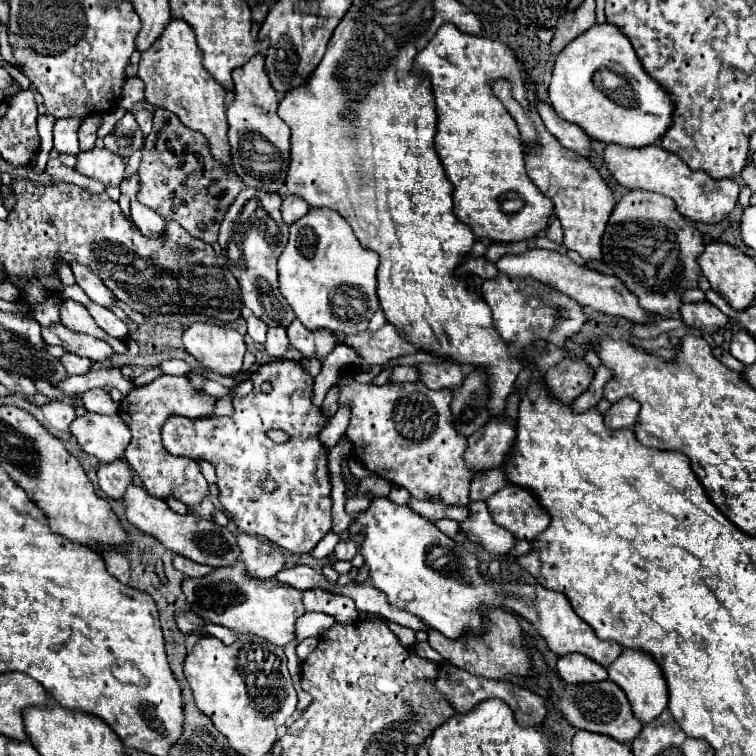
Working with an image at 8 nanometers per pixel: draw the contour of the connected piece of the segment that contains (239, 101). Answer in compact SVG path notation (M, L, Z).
M261 53L253 55L243 67L233 71L233 101L227 107L227 123L229 123L229 145L239 147L241 145L241 135L245 133L259 133L263 135L273 147L279 149L281 157L289 157L289 127L281 121L277 115L277 93L271 87L269 75L265 73L265 59Z

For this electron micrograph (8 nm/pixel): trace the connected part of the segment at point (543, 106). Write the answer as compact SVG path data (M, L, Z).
M537 101L537 109L549 133L553 133L563 147L571 149L581 157L589 157L593 153L593 139L585 137L585 131L577 129L577 125L569 125L565 119L553 113L553 107L547 101Z

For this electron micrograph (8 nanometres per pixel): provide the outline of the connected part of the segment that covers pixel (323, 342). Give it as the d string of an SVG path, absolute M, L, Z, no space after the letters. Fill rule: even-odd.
M295 319L287 327L287 337L295 349L303 353L303 357L315 357L315 359L325 359L333 347L335 347L335 335L325 331L325 329L315 329L309 331L299 319Z

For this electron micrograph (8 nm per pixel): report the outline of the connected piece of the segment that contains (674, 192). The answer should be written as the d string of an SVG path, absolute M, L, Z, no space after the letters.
M607 145L603 161L619 185L627 189L645 189L671 197L675 201L677 211L693 221L717 223L725 219L737 203L739 185L735 179L713 179L705 171L693 171L679 157L675 157L675 153L669 153L659 145L649 145L645 149L625 149L623 145Z

